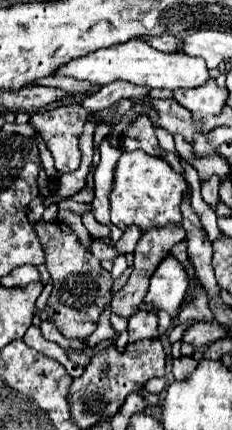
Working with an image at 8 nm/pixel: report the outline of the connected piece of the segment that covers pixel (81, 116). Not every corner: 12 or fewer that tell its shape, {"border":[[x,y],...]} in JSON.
{"border":[[81,102],[31,114],[63,174],[81,162],[89,118]]}

